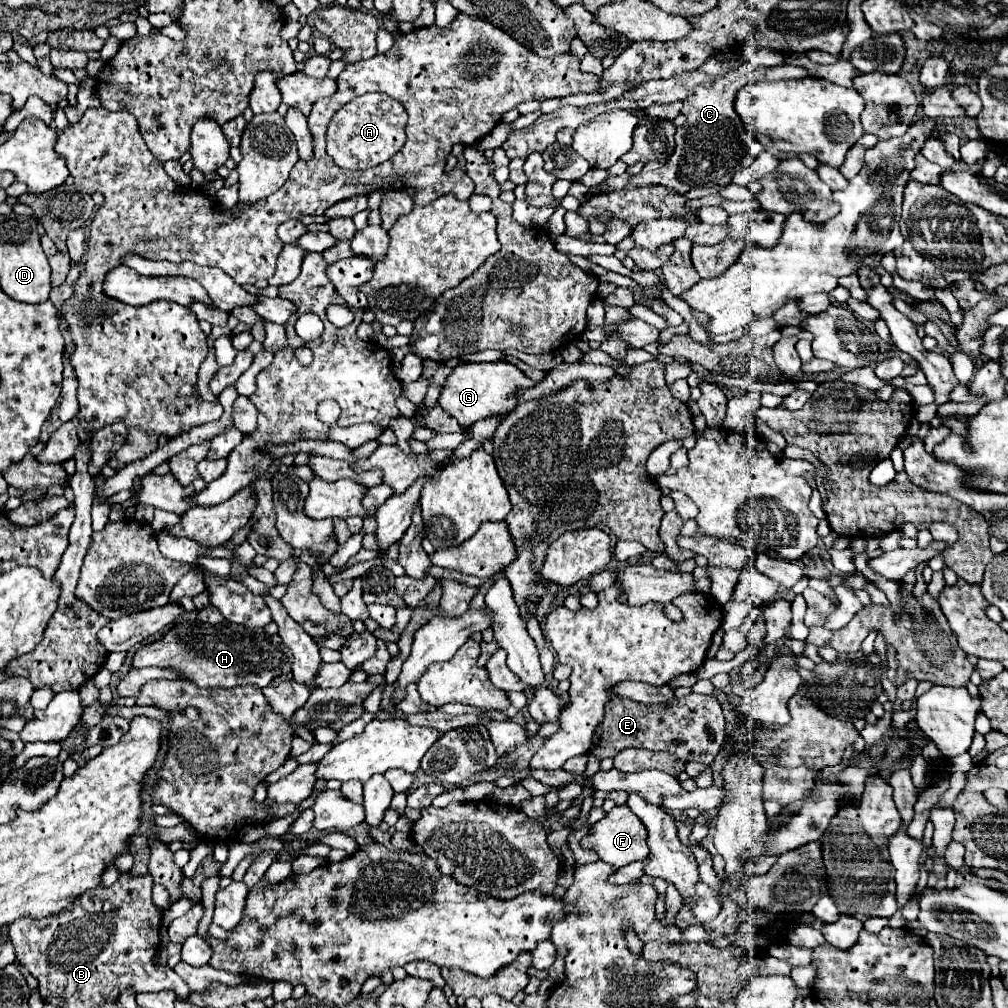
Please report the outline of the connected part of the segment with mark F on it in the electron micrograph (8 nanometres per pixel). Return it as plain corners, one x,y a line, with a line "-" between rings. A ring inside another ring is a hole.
627,805
613,807
599,823
591,827
591,835
583,839
583,847
591,849
599,855
601,861
613,865
613,867
623,867
633,861
645,861
649,857
649,847
647,847
647,829
639,821
639,817
627,809

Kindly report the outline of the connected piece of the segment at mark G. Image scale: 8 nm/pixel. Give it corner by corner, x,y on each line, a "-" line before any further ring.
507,361
497,363
465,363
453,369
453,375
447,377
439,405
453,415
463,429
469,429
473,423
487,417
505,417
509,411
517,407
517,391
533,387
535,381
529,379
521,369

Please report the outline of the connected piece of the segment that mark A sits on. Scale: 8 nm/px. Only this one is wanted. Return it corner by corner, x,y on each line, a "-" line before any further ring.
367,93
339,109
327,129
327,153
343,169
369,169
405,145
407,113
399,101
383,93

